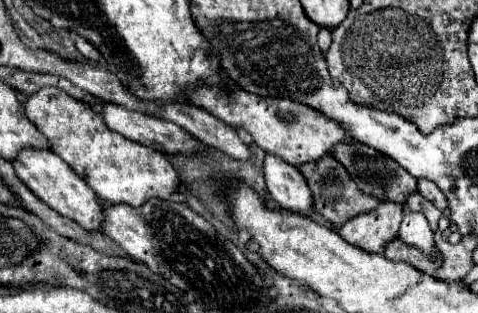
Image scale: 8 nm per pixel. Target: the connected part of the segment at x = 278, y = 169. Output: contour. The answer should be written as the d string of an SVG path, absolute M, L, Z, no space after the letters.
M267 155L263 163L263 175L267 191L277 201L279 207L305 215L313 211L309 187L303 175L297 171L297 167L291 167L289 163L275 155Z

